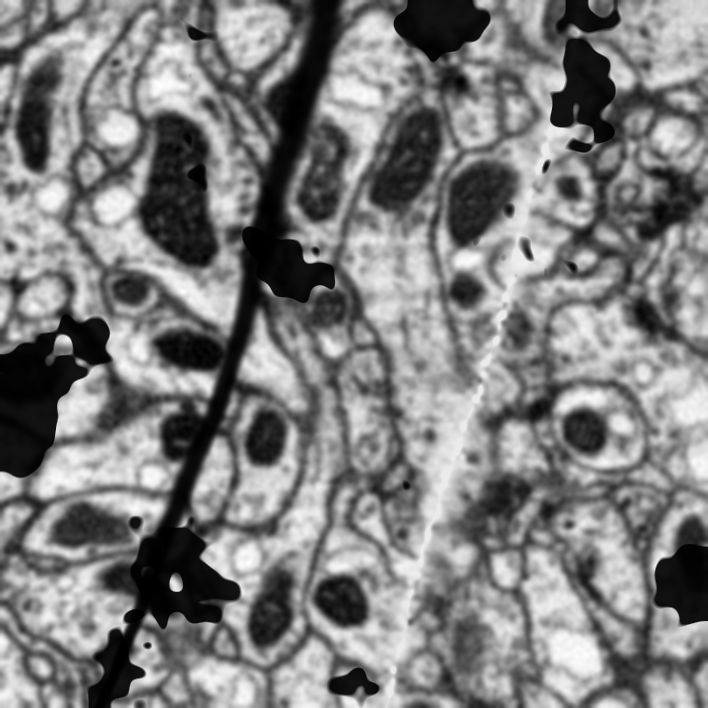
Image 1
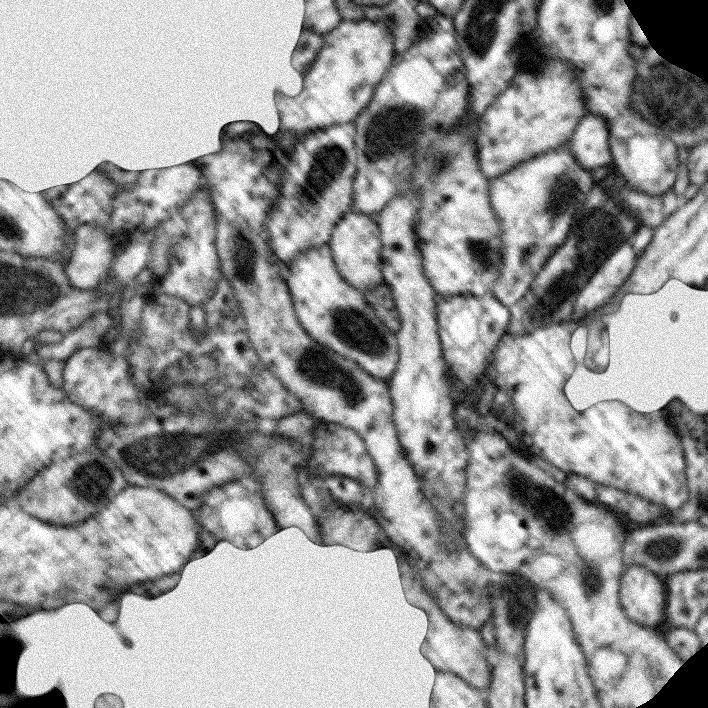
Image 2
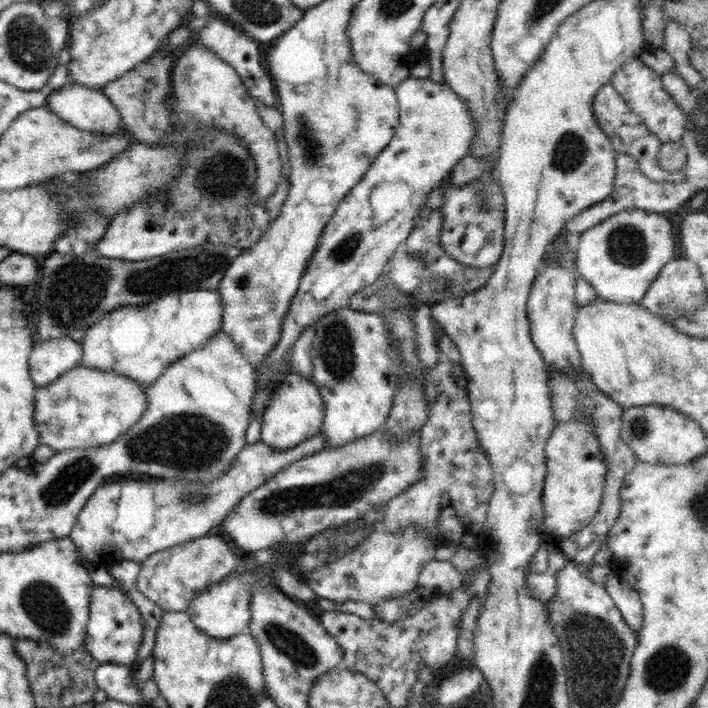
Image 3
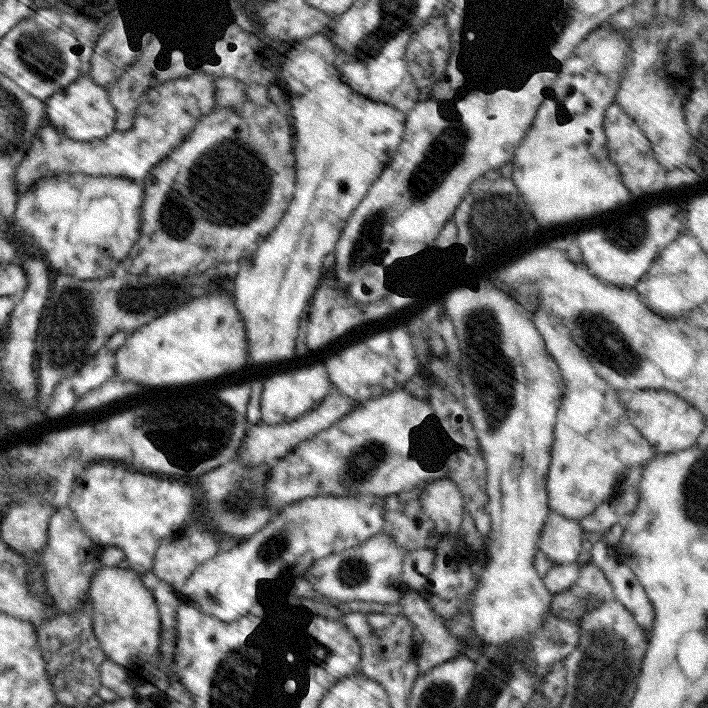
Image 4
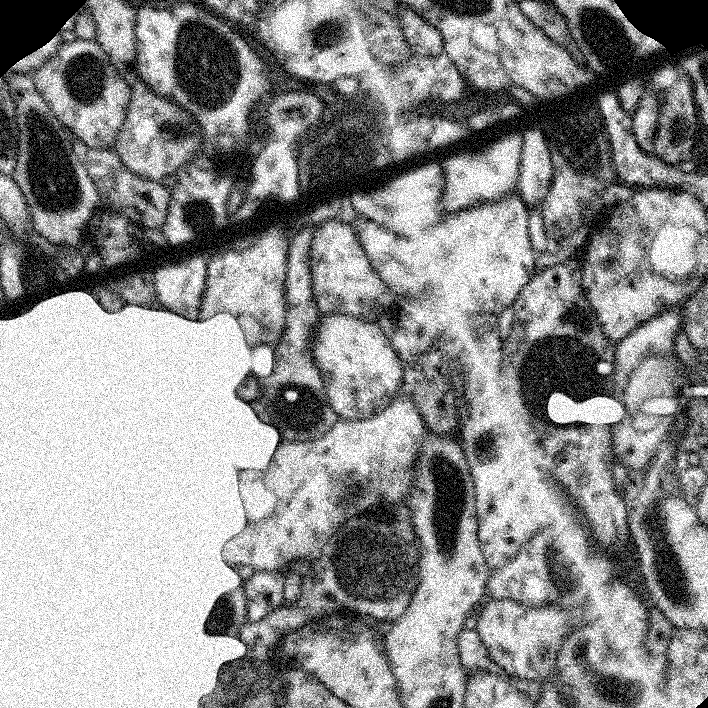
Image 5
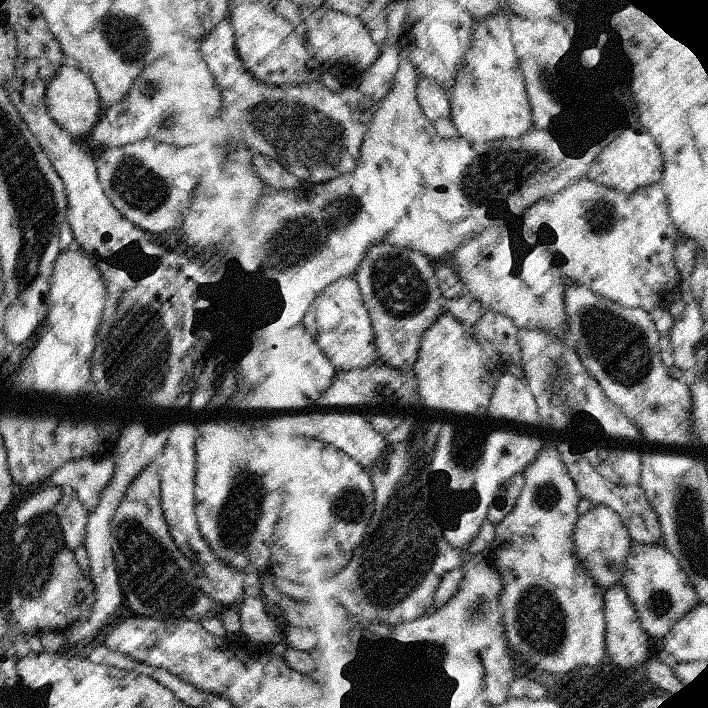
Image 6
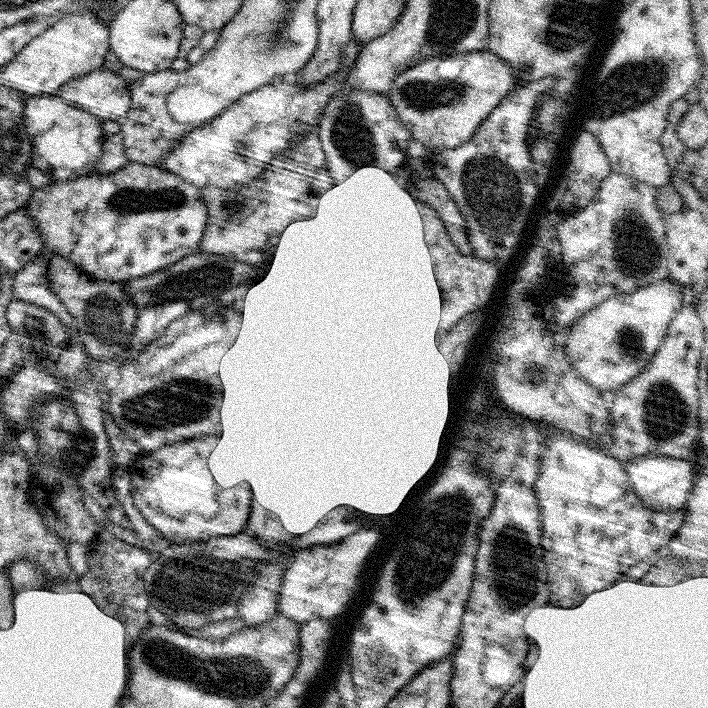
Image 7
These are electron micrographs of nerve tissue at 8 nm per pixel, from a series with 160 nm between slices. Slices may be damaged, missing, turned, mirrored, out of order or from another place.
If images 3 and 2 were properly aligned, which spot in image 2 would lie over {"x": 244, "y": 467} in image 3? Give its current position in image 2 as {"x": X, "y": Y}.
{"x": 364, "y": 197}

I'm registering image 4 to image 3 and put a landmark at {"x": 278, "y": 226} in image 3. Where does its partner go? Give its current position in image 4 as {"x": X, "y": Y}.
{"x": 283, "y": 241}

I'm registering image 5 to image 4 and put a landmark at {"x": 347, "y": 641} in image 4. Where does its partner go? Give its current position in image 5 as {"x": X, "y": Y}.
{"x": 165, "y": 163}

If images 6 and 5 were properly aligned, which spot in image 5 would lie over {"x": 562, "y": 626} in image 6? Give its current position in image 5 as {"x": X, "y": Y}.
{"x": 176, "y": 68}

